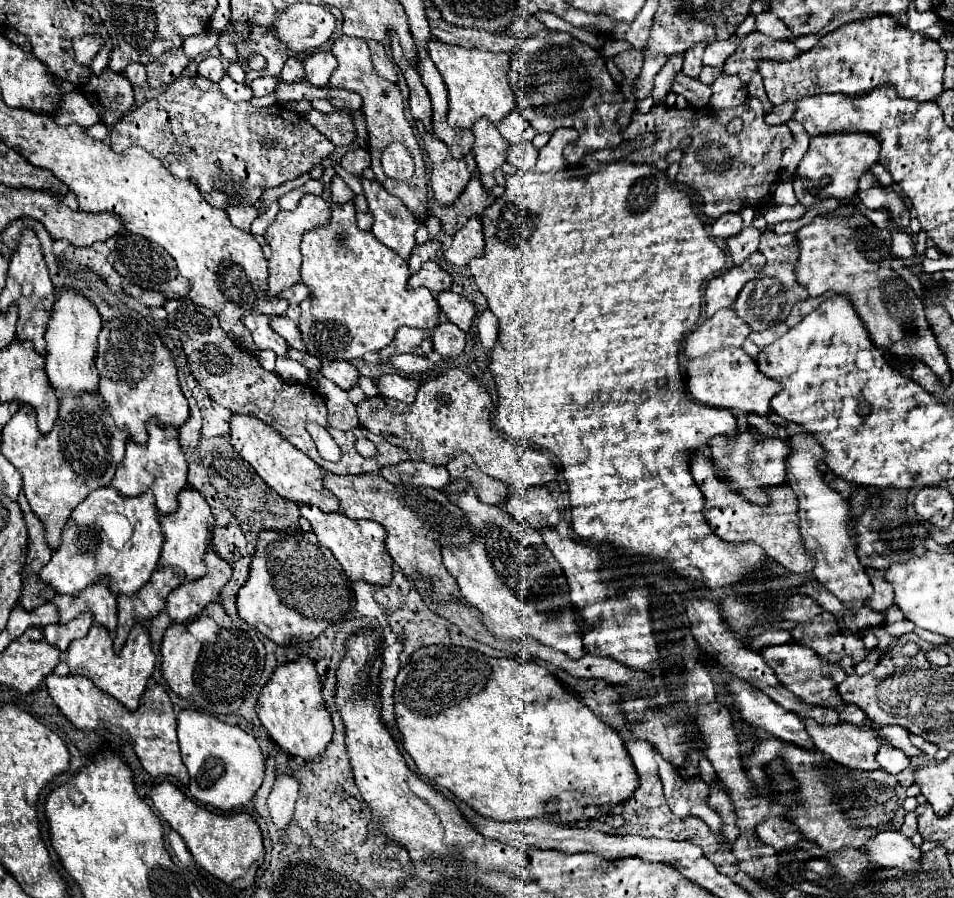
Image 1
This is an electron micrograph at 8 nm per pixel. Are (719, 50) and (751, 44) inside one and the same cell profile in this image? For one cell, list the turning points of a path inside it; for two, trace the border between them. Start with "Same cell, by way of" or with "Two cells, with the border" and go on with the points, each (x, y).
Two cells, with the border (723, 70), (723, 66), (726, 64), (727, 60), (736, 52), (737, 39)

